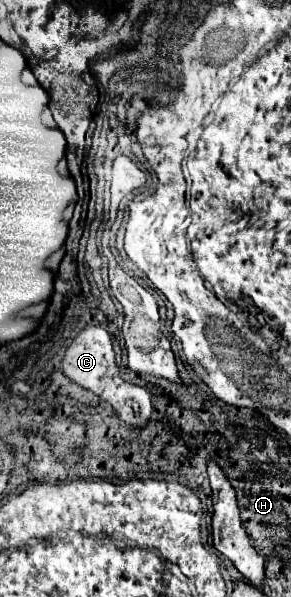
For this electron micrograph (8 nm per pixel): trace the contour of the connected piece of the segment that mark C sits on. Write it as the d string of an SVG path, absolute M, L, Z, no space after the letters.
M85 326L77 338L71 342L71 346L67 348L65 356L63 356L63 374L73 380L75 384L79 384L85 390L95 392L97 396L101 396L105 402L109 402L113 406L113 410L119 414L119 418L131 426L145 426L153 406L151 406L151 396L145 388L129 384L119 376L119 368L115 364L115 352L113 352L113 344L111 344L111 336L105 328L101 326Z

